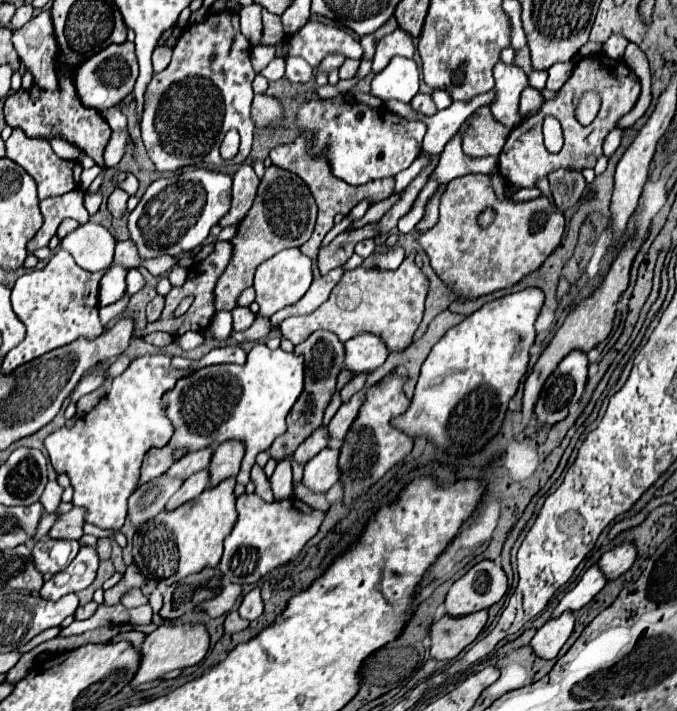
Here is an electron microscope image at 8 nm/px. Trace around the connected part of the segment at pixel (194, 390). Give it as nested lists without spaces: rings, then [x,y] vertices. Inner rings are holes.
[[[256,344],[248,352],[248,362],[244,366],[208,366],[194,376],[178,380],[176,384],[178,386],[166,394],[166,414],[176,428],[174,436],[168,446],[164,446],[164,450],[152,450],[152,454],[146,454],[140,468],[140,484],[164,474],[172,464],[174,450],[200,450],[226,440],[242,440],[246,444],[246,456],[236,480],[240,484],[248,484],[256,454],[268,450],[274,438],[284,434],[286,414],[304,390],[304,358],[288,354],[282,348],[270,350],[264,344]]]

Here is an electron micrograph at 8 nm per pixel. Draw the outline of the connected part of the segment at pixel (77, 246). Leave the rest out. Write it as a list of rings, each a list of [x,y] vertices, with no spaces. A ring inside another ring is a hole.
[[[92,222],[78,226],[60,242],[60,246],[72,254],[76,264],[88,272],[106,270],[112,266],[114,244],[116,240],[112,234],[104,226]]]

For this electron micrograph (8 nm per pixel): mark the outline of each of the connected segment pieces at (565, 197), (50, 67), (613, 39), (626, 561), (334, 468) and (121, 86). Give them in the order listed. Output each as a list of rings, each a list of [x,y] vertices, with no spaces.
[[[558,168],[550,172],[548,182],[550,182],[550,192],[554,196],[554,204],[562,212],[574,208],[580,200],[582,190],[586,188],[584,176],[578,170],[566,170],[566,168]]]
[[[42,10],[28,24],[14,30],[12,44],[24,66],[32,72],[34,82],[44,90],[58,90],[54,72],[58,44],[54,40],[50,12]]]
[[[613,34],[604,42],[604,54],[606,54],[608,58],[620,60],[620,58],[624,56],[624,50],[626,50],[628,44],[628,40],[623,35]]]
[[[630,542],[624,546],[616,546],[610,552],[602,554],[598,566],[600,566],[600,572],[604,574],[606,582],[612,582],[612,580],[620,578],[622,574],[626,574],[632,568],[634,560],[636,560],[636,550],[632,550],[632,542]]]
[[[324,448],[318,452],[304,470],[304,484],[312,492],[328,492],[334,482],[340,478],[340,468],[338,468],[338,454],[340,450],[336,448]]]
[[[124,42],[124,44],[108,46],[108,48],[104,48],[104,52],[98,52],[92,58],[88,58],[76,70],[74,82],[76,82],[76,90],[78,90],[78,96],[84,106],[104,110],[104,108],[118,106],[134,90],[136,78],[138,78],[138,62],[136,62],[136,54],[134,54],[134,44]]]

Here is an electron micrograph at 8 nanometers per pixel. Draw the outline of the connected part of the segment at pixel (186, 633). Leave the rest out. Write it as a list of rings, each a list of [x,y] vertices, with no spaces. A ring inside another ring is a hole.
[[[186,620],[186,622],[176,622],[176,624],[156,628],[154,632],[148,634],[148,638],[142,644],[142,664],[140,664],[140,670],[136,672],[136,678],[132,680],[130,686],[152,682],[172,670],[180,670],[180,668],[188,668],[188,666],[198,664],[206,656],[208,644],[210,644],[208,630],[204,624],[198,624],[198,622]]]

